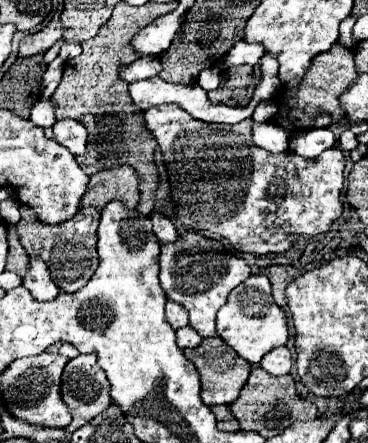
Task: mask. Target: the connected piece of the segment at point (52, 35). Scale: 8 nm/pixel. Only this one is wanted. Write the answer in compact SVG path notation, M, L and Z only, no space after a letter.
M54 16L46 28L42 28L40 32L36 32L32 36L26 36L20 42L20 56L34 56L34 54L46 52L54 42L62 40L62 34L64 34L64 26L62 26L60 18Z

